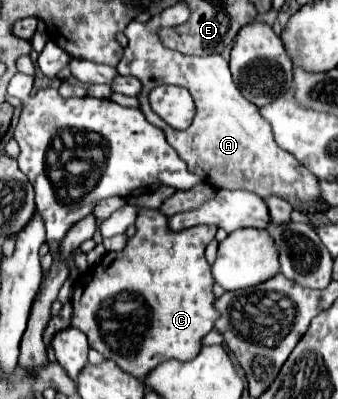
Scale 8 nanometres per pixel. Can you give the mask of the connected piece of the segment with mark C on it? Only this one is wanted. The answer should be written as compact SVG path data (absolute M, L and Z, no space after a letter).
M143 208L137 216L137 222L135 222L135 236L131 236L125 244L125 248L121 252L107 252L103 256L103 260L93 266L89 272L85 272L83 276L77 278L75 286L73 286L73 296L71 296L71 304L73 304L73 318L71 318L71 326L85 332L87 334L87 340L89 340L89 346L95 348L99 354L103 354L105 358L111 358L117 362L117 366L129 374L133 374L135 378L143 380L155 366L159 366L161 362L165 360L193 360L199 350L201 350L201 338L213 330L213 322L217 320L217 310L213 310L213 276L211 276L211 266L209 262L205 260L205 248L207 244L215 238L215 232L217 228L215 226L193 226L193 228L185 228L185 230L179 230L179 232L173 232L167 224L167 216L161 214L159 210L149 210L149 208Z

